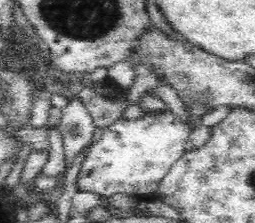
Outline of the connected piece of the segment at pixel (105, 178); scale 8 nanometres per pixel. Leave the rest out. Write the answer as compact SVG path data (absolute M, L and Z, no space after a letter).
M168 109L158 114L147 113L140 119L114 121L88 148L77 176L79 191L94 192L104 198L118 193L138 198L157 193L160 181L187 152L191 132L192 127Z

